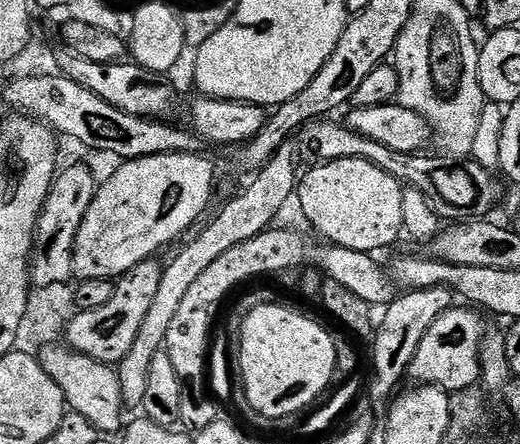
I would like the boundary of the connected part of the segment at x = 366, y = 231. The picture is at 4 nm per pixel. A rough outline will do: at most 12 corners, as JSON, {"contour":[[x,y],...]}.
{"contour":[[369,160],[315,164],[297,202],[330,245],[401,238],[404,183]]}

